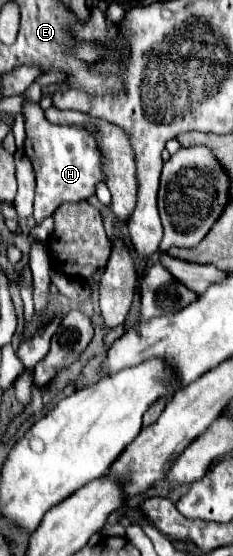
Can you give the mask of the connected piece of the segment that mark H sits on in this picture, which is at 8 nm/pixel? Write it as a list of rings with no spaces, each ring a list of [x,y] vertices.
[[[30,99],[22,105],[22,117],[26,127],[24,151],[36,171],[34,221],[40,225],[46,217],[52,217],[62,203],[86,201],[96,193],[96,185],[106,179],[104,159],[92,129],[80,125],[52,125],[46,121],[42,107]]]

